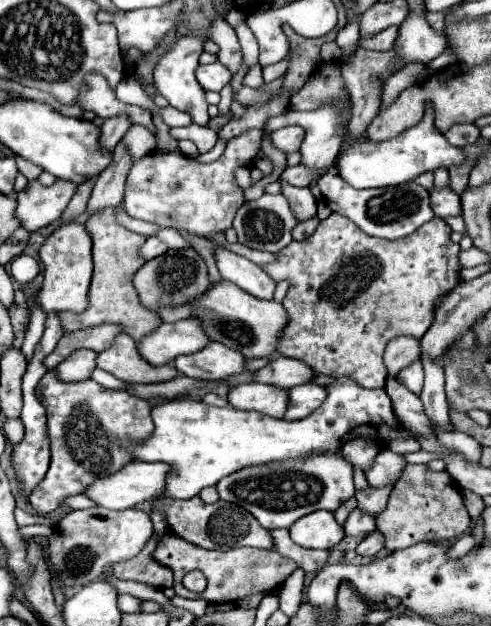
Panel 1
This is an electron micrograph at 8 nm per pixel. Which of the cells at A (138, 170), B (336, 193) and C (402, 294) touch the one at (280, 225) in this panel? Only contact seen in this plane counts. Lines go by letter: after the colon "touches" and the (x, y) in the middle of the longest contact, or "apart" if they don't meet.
A: touches (235, 213)
B: apart
C: touches (284, 247)

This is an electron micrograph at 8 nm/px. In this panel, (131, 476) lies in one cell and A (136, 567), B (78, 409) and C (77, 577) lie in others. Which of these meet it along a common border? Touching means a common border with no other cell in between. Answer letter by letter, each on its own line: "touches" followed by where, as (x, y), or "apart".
A: apart
B: touches (106, 475)
C: touches (114, 509)

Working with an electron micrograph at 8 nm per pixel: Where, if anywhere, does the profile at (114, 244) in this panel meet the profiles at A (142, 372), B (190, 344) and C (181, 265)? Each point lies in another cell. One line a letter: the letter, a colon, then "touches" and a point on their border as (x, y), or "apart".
A: touches (130, 337)
B: touches (150, 332)
C: touches (137, 292)

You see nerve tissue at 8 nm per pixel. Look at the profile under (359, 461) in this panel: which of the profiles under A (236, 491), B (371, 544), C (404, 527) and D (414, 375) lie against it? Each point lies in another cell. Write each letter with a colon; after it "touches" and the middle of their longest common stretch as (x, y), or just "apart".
A: touches (345, 458)
B: apart
C: apart
D: apart

